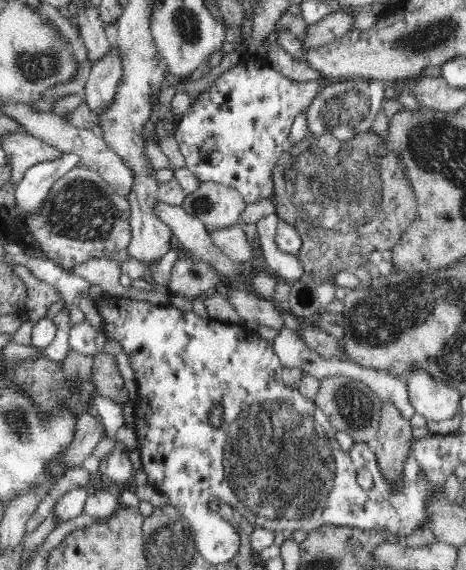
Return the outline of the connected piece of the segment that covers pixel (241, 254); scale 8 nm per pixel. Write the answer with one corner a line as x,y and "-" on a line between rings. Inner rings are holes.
240,223
217,230
209,230
215,246
238,264
253,258
253,246
247,239

